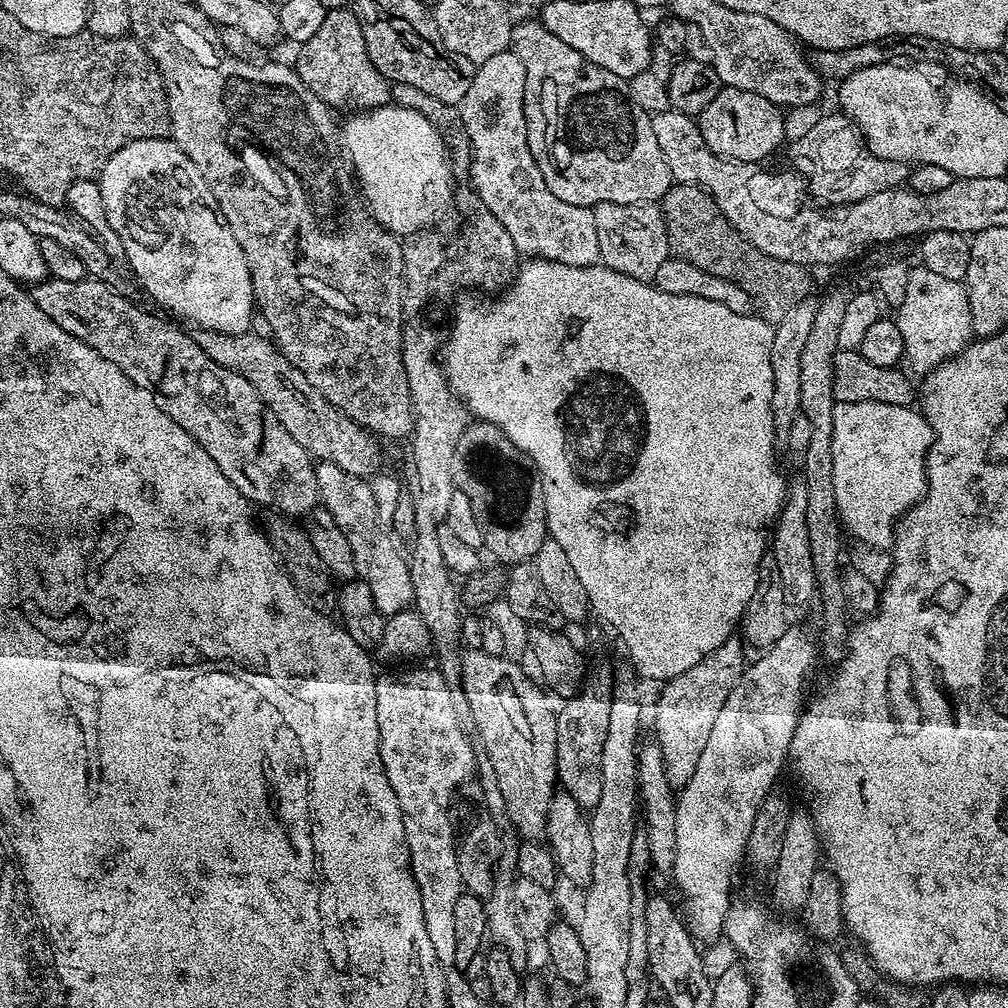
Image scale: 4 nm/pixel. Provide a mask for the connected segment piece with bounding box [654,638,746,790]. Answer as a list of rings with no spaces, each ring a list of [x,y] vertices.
[[[733,638],[722,642],[720,646],[698,666],[690,666],[686,674],[678,674],[678,678],[667,681],[656,700],[656,736],[655,743],[662,750],[662,762],[666,770],[666,778],[673,790],[686,786],[690,774],[698,767],[698,758],[702,758],[702,749],[710,738],[712,727],[722,711],[726,698],[730,698],[730,690],[742,678],[746,667],[744,660],[745,645]]]

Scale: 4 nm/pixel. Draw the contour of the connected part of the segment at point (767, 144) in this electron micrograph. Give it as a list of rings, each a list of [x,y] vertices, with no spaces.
[[[721,87],[718,98],[706,106],[698,117],[702,138],[716,156],[726,160],[739,160],[742,164],[764,162],[784,139],[785,113],[780,105],[770,102],[753,92]]]

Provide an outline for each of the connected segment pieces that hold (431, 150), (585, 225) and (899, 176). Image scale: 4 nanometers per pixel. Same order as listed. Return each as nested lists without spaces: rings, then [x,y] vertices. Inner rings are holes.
[[[385,106],[382,108],[373,108],[367,112],[356,112],[348,121],[342,124],[342,148],[346,153],[347,163],[350,165],[351,171],[354,173],[354,179],[360,189],[360,195],[364,197],[372,216],[378,223],[388,232],[395,232],[397,237],[412,236],[415,232],[420,232],[423,228],[428,228],[431,224],[436,224],[444,216],[447,208],[451,209],[454,204],[454,181],[451,174],[451,166],[448,159],[448,147],[444,144],[444,140],[440,137],[438,130],[434,125],[426,120],[418,112],[418,110],[406,109],[397,106]]]
[[[509,50],[502,54],[494,54],[494,58],[486,58],[474,74],[474,82],[470,82],[470,90],[466,90],[466,98],[459,105],[462,122],[465,123],[472,147],[471,187],[480,195],[486,210],[506,226],[506,234],[514,238],[517,253],[528,258],[553,260],[566,266],[590,266],[600,263],[598,250],[598,226],[594,226],[592,208],[574,206],[570,202],[562,202],[546,186],[542,178],[542,170],[538,170],[538,162],[534,162],[534,154],[530,154],[528,139],[524,133],[524,91],[526,90],[526,66],[522,66],[522,58]]]
[[[843,114],[821,115],[818,126],[814,126],[814,130],[810,130],[805,137],[791,141],[790,148],[791,167],[804,179],[813,201],[824,206],[853,204],[862,198],[870,198],[870,194],[901,187],[910,171],[903,160],[875,156],[859,128]]]

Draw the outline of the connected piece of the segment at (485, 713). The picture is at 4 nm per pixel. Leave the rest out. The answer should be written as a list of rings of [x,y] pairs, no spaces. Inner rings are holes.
[[[468,650],[460,662],[460,688],[468,704],[467,715],[472,716],[472,724],[480,735],[479,747],[494,768],[509,822],[524,840],[540,840],[546,830],[550,802],[558,791],[553,701],[535,679],[532,681],[519,668],[517,661],[505,655]]]

